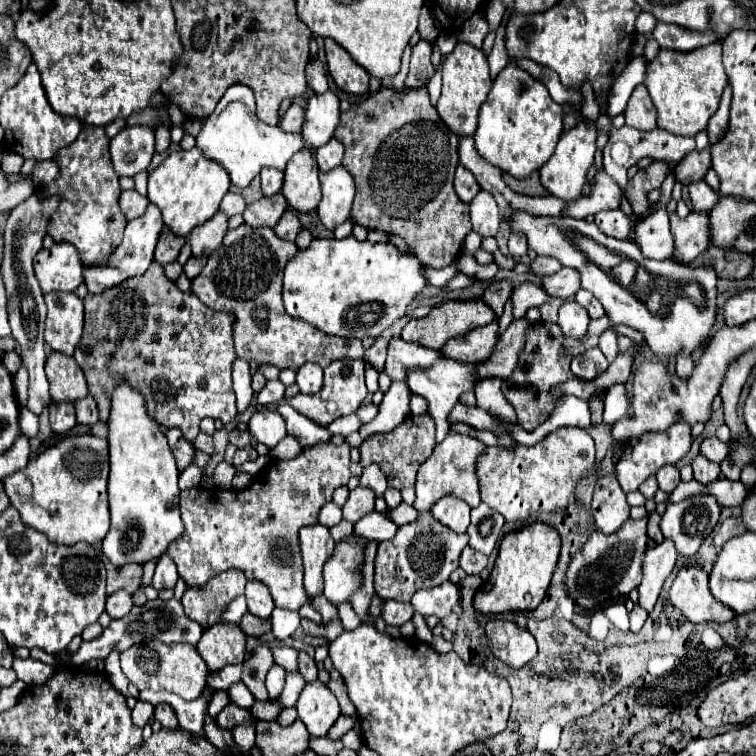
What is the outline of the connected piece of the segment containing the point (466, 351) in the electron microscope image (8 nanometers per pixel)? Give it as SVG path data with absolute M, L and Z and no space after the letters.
M491 322L479 330L471 330L465 336L449 340L441 352L447 358L461 362L485 362L495 350L495 342L499 340L499 322Z

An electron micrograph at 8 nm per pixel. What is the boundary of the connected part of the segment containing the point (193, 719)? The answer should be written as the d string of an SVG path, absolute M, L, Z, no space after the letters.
M141 692L139 700L143 702L151 702L151 704L159 704L159 702L167 702L173 706L177 720L179 720L179 728L183 730L191 730L191 734L201 734L203 730L203 710L205 710L205 702L201 698L185 702L183 698L179 698L177 694L169 694L169 692Z

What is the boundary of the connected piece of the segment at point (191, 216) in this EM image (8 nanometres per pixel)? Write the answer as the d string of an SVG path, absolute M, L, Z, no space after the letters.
M177 150L169 154L151 174L149 174L149 202L153 202L161 214L165 226L179 236L189 236L189 232L207 222L219 208L219 202L229 190L229 174L223 166L203 158L203 154L193 150Z

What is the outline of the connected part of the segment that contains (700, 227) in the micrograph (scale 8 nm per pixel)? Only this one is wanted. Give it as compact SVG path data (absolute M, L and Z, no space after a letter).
M691 212L685 220L679 220L677 214L671 216L671 230L675 240L675 262L691 262L709 246L709 216Z

